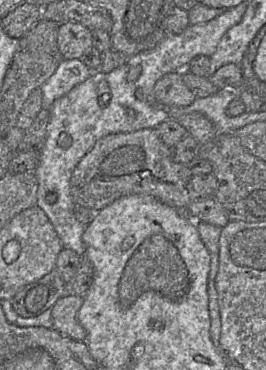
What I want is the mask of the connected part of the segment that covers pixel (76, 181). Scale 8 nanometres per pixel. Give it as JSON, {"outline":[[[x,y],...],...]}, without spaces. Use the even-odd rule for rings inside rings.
{"outline":[[[155,128],[115,133],[99,139],[74,168],[70,193],[76,205],[92,211],[129,195],[152,197],[177,210],[187,210],[192,201],[205,198],[194,194],[186,164],[173,160],[173,148],[161,141]]]}

